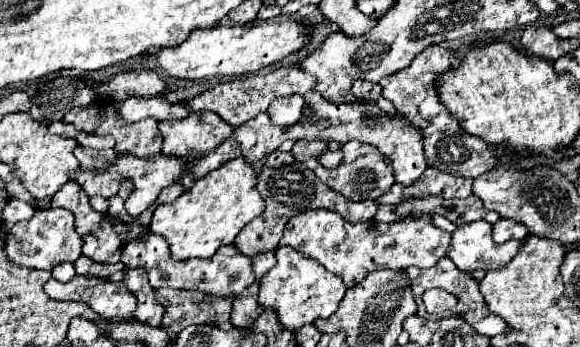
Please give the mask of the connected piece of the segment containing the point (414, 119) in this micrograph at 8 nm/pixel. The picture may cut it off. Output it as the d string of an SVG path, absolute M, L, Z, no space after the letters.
M428 45L416 59L404 67L404 71L396 71L396 75L388 75L380 81L382 95L390 99L396 107L396 115L404 115L410 123L422 129L424 135L424 153L430 167L444 169L446 173L454 173L460 177L478 177L490 171L496 163L494 147L482 143L482 139L472 137L460 129L460 121L448 113L448 107L442 103L436 79L452 69L450 59L454 57L452 49L442 45Z

